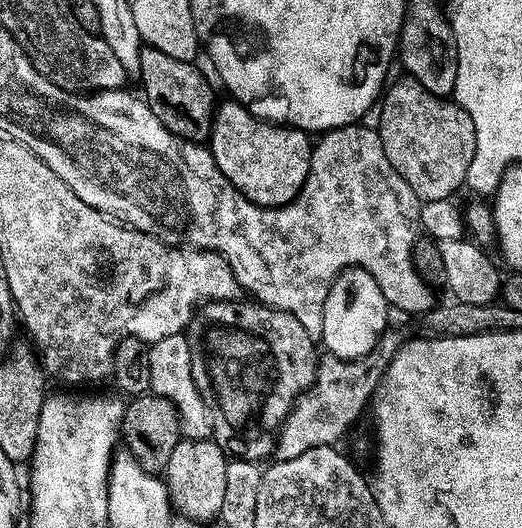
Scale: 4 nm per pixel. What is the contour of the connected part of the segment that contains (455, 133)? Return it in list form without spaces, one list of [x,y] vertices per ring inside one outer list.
[[[402,77],[395,83],[392,81],[381,98],[383,111],[379,114],[377,129],[383,141],[385,156],[389,156],[389,164],[393,164],[396,172],[406,180],[409,188],[413,188],[413,192],[423,202],[451,198],[459,189],[461,191],[464,189],[469,164],[473,164],[473,156],[477,148],[473,120],[469,112],[465,112],[465,108],[461,108],[458,102],[431,94],[416,78]]]

